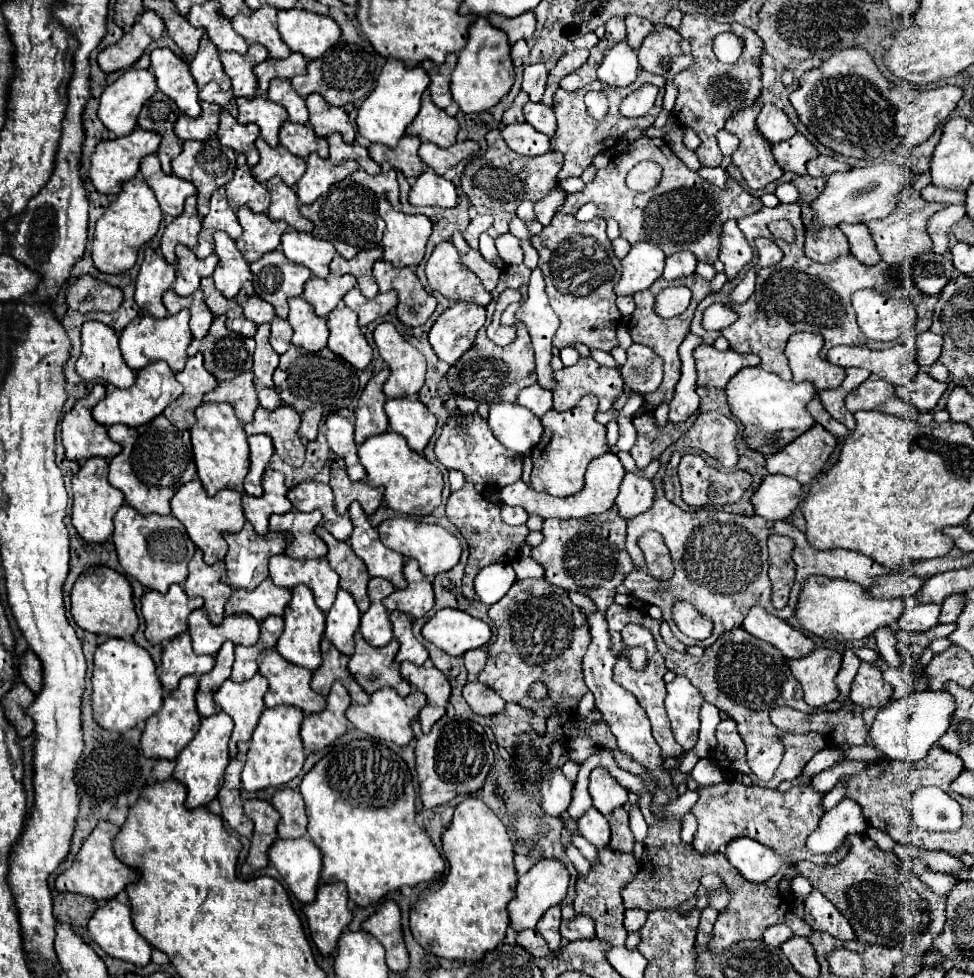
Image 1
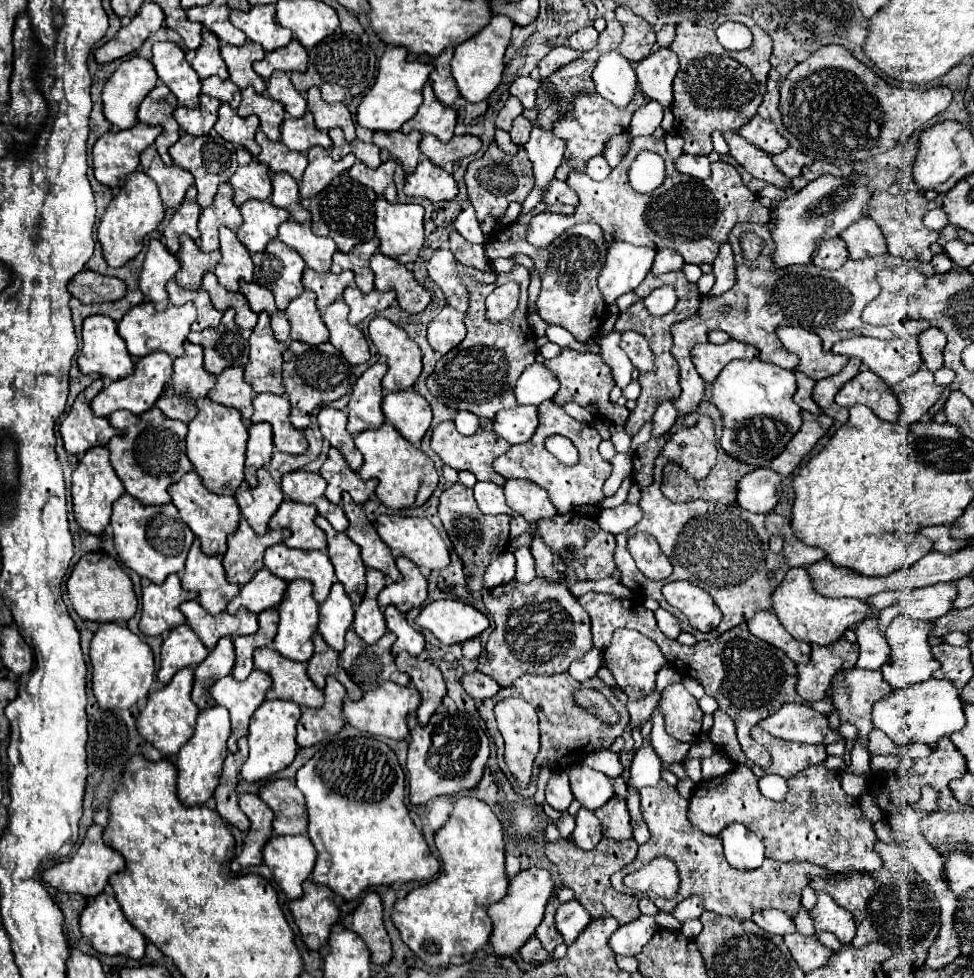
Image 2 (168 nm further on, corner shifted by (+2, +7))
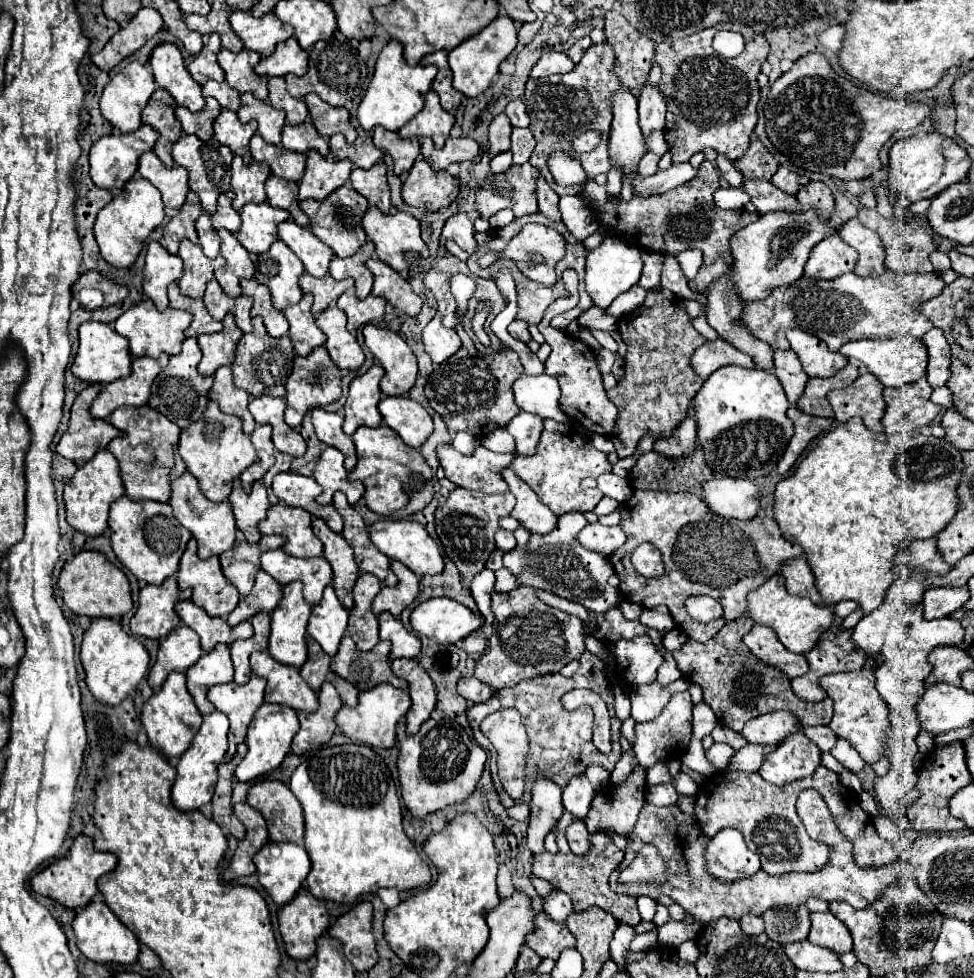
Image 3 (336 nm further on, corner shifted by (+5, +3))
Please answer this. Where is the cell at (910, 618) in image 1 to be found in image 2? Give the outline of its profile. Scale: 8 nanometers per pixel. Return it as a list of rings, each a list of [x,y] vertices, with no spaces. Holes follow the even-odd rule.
[[[938,583],[930,587],[920,587],[910,593],[902,593],[898,603],[902,613],[920,621],[934,621],[952,609],[956,597],[954,583]]]

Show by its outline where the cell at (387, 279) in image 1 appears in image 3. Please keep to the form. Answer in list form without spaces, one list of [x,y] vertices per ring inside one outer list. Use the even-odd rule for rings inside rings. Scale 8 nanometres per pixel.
[[[369,259],[367,269],[375,275],[373,295],[387,299],[395,309],[405,311],[407,315],[417,315],[421,311],[423,299],[411,289],[409,281],[403,279],[395,269],[387,267],[379,259]]]

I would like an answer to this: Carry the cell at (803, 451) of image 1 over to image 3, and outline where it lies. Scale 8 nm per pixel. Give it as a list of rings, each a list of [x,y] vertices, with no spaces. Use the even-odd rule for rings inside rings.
[[[791,407],[791,409],[787,411],[787,415],[789,415],[789,419],[791,419],[793,425],[795,425],[795,435],[791,437],[785,455],[781,457],[781,461],[779,461],[779,465],[777,465],[779,475],[785,475],[785,473],[795,465],[795,461],[799,459],[799,455],[801,455],[803,449],[811,443],[813,437],[817,437],[819,433],[823,433],[823,431],[829,429],[829,419],[807,415],[807,413],[803,413],[801,409],[797,409],[797,407]]]

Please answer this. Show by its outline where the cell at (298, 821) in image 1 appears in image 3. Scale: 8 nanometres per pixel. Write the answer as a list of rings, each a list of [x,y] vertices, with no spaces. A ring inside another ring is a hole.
[[[257,781],[247,795],[247,803],[255,807],[267,821],[269,839],[275,843],[291,841],[303,845],[305,819],[301,803],[281,781]]]

